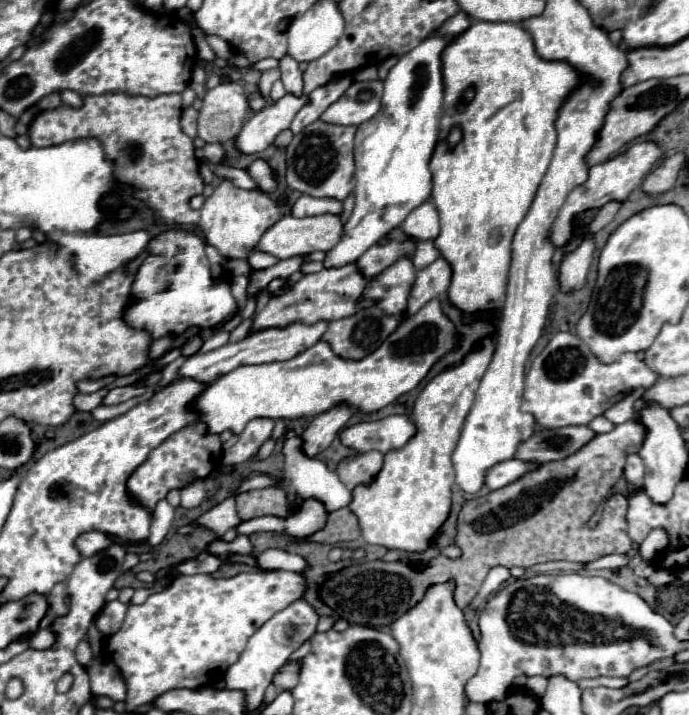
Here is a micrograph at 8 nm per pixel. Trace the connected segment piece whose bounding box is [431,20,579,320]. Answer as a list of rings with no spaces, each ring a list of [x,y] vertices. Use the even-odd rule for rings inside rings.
[[[473,22],[469,30],[465,30],[461,36],[457,36],[455,40],[449,42],[449,46],[443,52],[443,82],[445,82],[445,106],[443,106],[443,114],[441,114],[441,142],[437,144],[435,156],[431,158],[431,172],[433,172],[433,204],[439,210],[439,218],[441,218],[441,234],[435,240],[437,250],[441,252],[441,256],[451,264],[453,268],[453,278],[451,278],[451,286],[449,286],[449,300],[461,310],[465,312],[465,320],[469,320],[469,316],[473,312],[485,312],[485,310],[501,310],[503,308],[503,300],[505,300],[505,290],[507,290],[507,274],[509,274],[509,266],[511,266],[511,242],[513,242],[513,234],[517,230],[517,226],[521,224],[523,216],[527,214],[527,208],[531,206],[531,200],[535,198],[535,192],[541,184],[541,178],[547,172],[547,164],[551,162],[551,152],[555,150],[555,112],[559,110],[559,104],[563,104],[563,96],[569,96],[575,88],[575,84],[579,84],[579,72],[575,72],[575,68],[571,68],[567,62],[547,62],[543,58],[539,58],[539,54],[535,52],[535,44],[531,34],[513,22]],[[469,86],[475,86],[475,98],[471,102],[463,102],[463,90],[467,90]],[[453,126],[459,126],[463,130],[463,140],[455,146],[455,150],[447,150],[447,144],[443,142],[449,134],[449,130]]]

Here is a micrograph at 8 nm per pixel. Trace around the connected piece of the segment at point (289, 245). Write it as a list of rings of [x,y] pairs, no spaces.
[[[323,214],[323,216],[311,216],[311,218],[295,218],[295,216],[283,216],[277,224],[273,224],[259,240],[255,246],[259,252],[267,252],[275,256],[277,260],[293,258],[293,256],[303,256],[315,250],[327,252],[327,248],[333,248],[343,232],[343,224],[339,216],[333,214]]]

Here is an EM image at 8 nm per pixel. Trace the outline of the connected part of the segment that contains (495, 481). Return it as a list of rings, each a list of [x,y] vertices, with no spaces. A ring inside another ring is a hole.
[[[505,460],[503,464],[495,464],[495,468],[487,470],[485,486],[489,490],[499,490],[499,488],[515,482],[519,476],[523,476],[531,468],[537,468],[537,464],[527,464],[521,460]]]

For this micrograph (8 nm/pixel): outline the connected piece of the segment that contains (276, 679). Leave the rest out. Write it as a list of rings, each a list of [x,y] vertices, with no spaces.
[[[291,660],[291,662],[287,662],[287,664],[283,664],[277,672],[275,672],[275,676],[273,676],[273,684],[275,684],[275,688],[277,688],[277,692],[285,692],[285,690],[293,690],[295,688],[295,684],[299,682],[299,662],[297,660]]]

